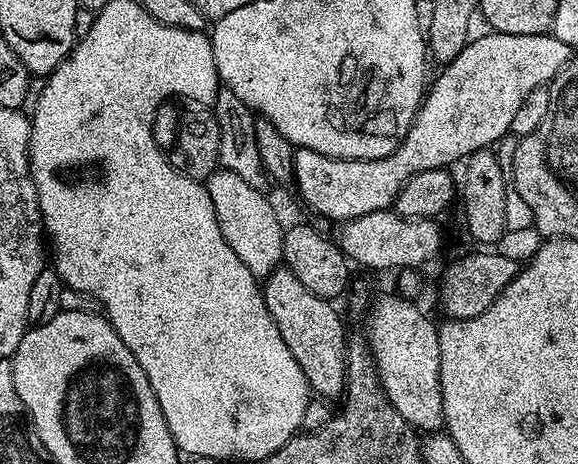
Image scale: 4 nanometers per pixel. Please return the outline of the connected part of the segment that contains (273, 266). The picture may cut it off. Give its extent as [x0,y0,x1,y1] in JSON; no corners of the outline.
[204,168,284,280]

